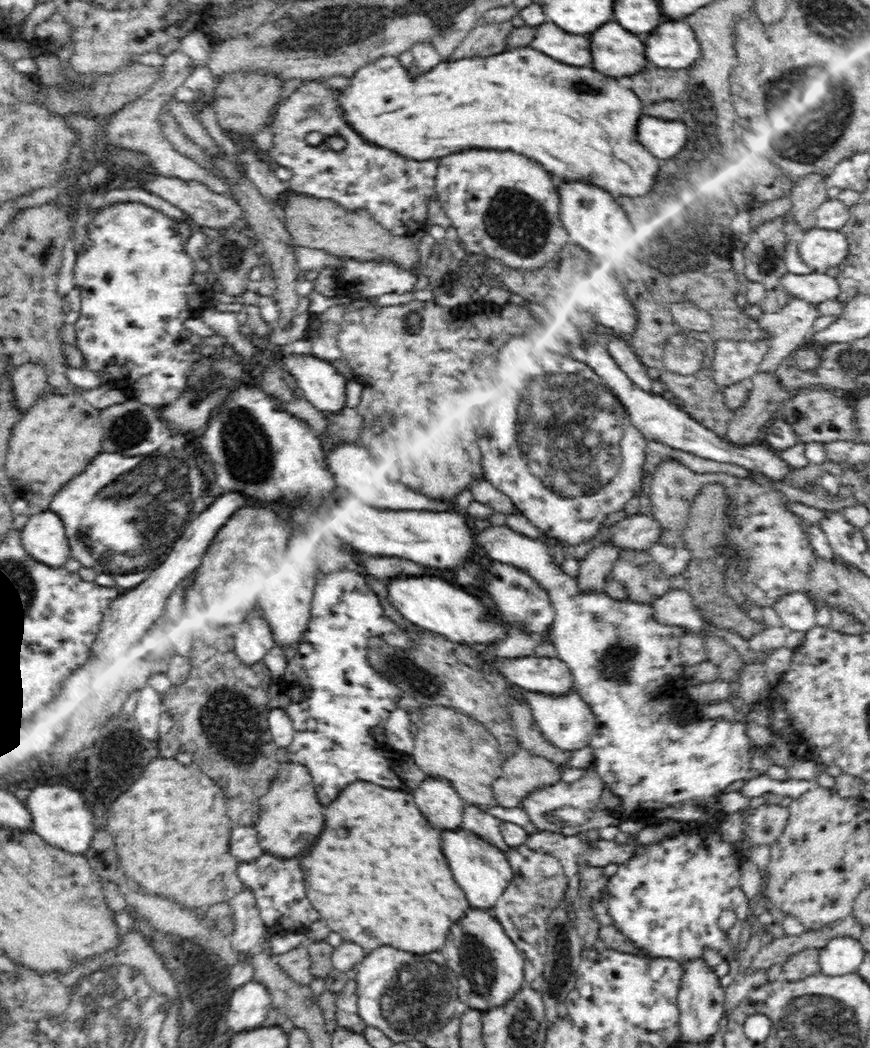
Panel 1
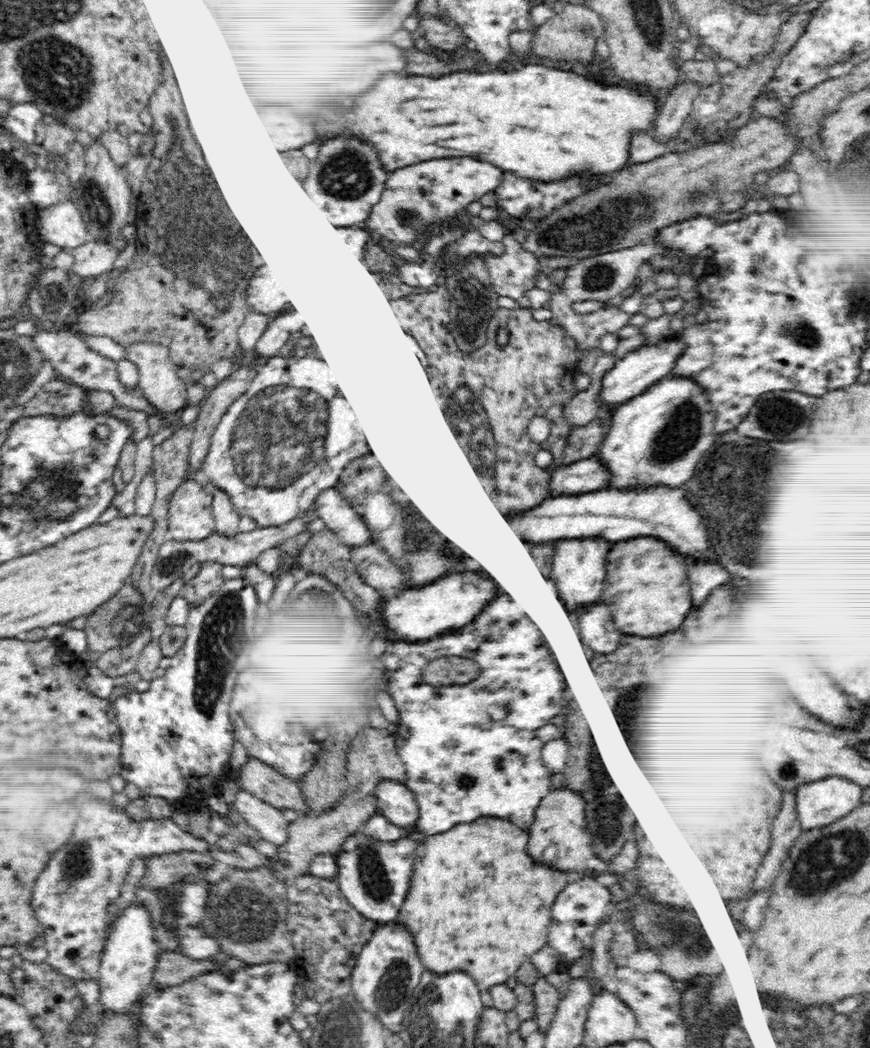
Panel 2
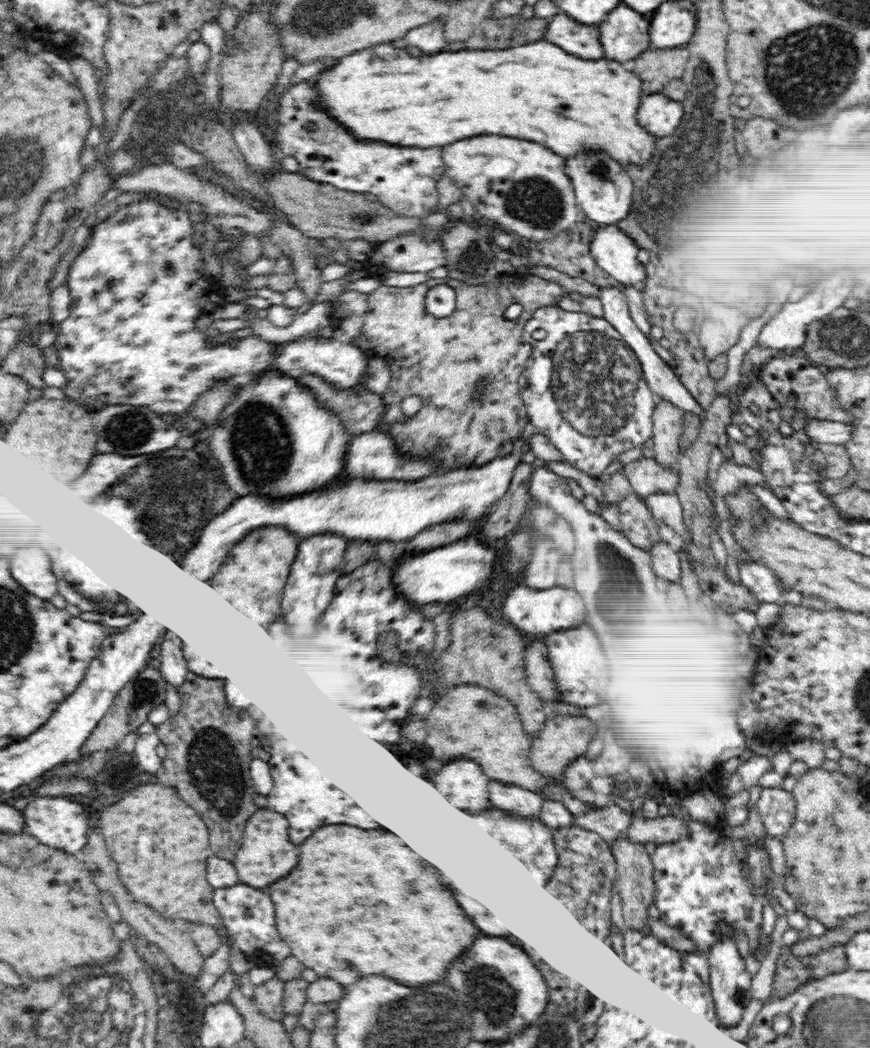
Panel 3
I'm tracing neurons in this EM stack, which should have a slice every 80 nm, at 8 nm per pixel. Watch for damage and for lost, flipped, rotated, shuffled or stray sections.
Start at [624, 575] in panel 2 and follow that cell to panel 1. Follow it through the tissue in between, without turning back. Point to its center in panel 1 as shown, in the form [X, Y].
[237, 575]

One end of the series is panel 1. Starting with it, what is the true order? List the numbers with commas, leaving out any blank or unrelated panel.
1, 3, 2

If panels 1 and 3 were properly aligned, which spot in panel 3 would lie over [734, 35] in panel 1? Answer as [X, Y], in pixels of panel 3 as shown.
[730, 0]

